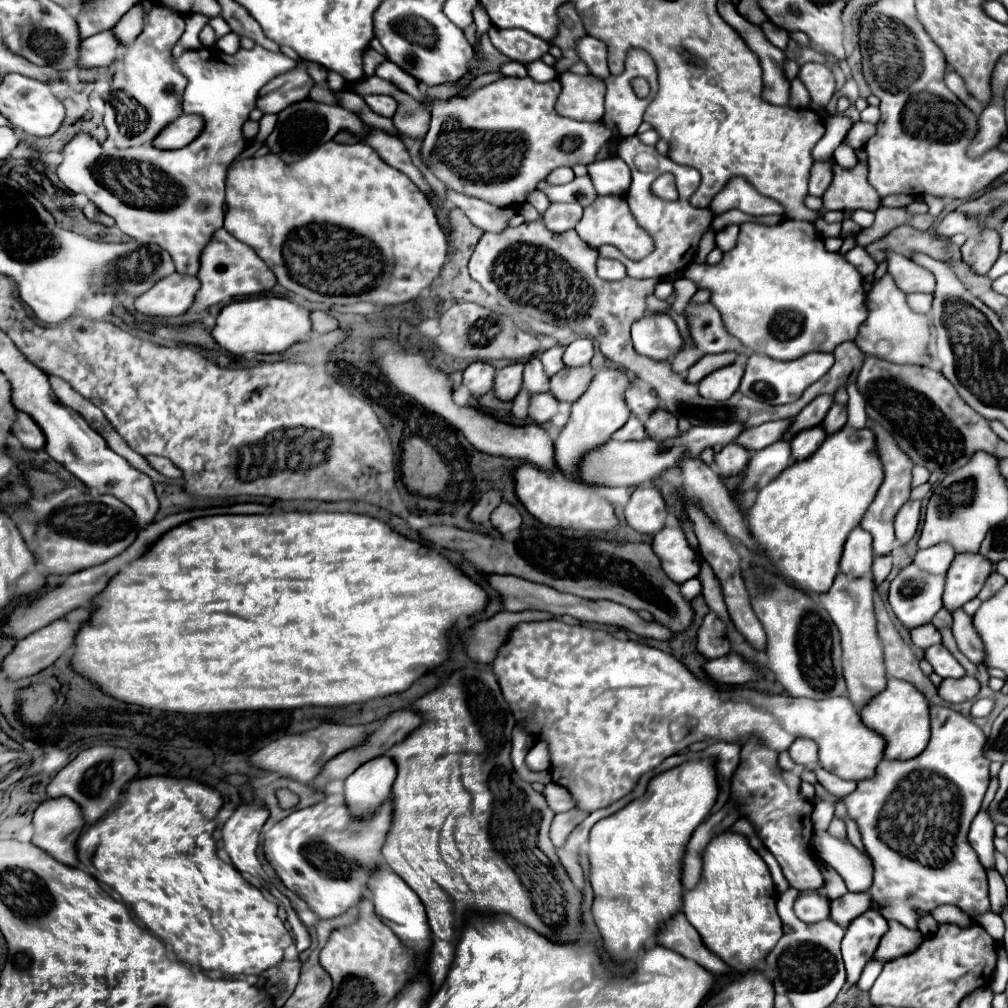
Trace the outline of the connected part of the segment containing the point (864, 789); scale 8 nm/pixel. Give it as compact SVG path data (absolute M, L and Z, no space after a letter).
M930 706L930 718L932 738L922 754L912 760L882 760L876 774L858 782L856 790L844 798L848 814L856 820L864 848L874 864L870 896L884 906L884 918L898 920L908 928L916 928L918 914L928 914L940 904L956 904L968 916L990 908L986 872L976 864L976 852L966 838L990 782L990 762L984 756L986 734L970 718L946 706Z

